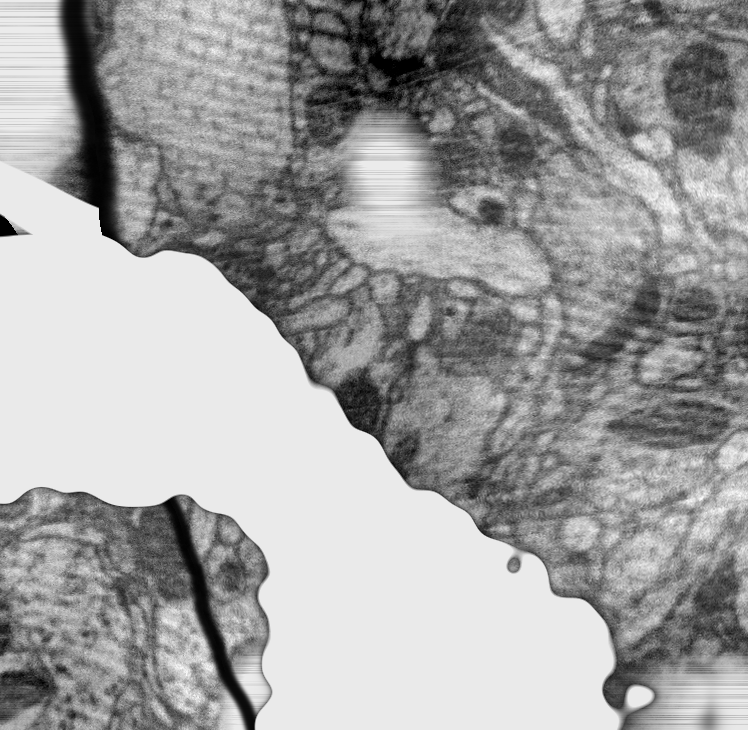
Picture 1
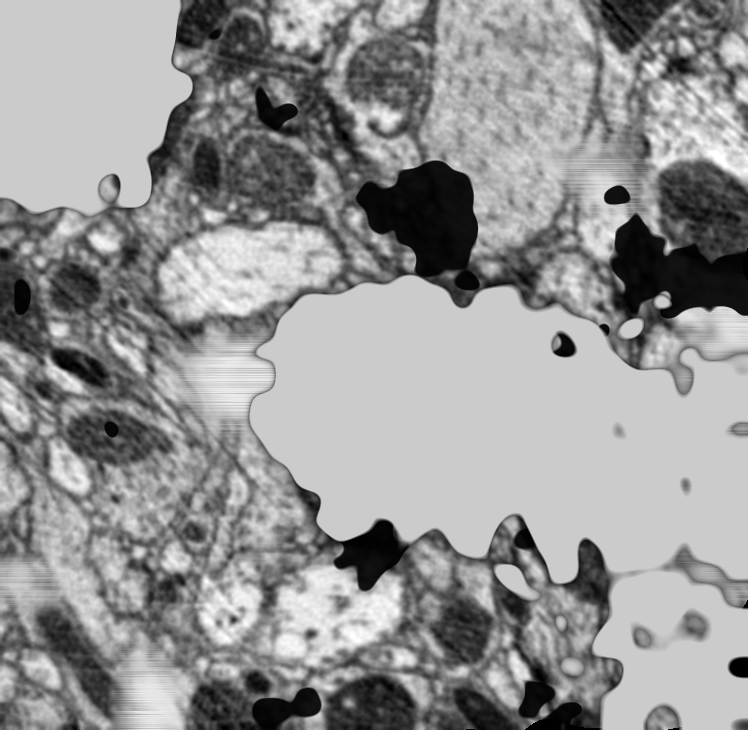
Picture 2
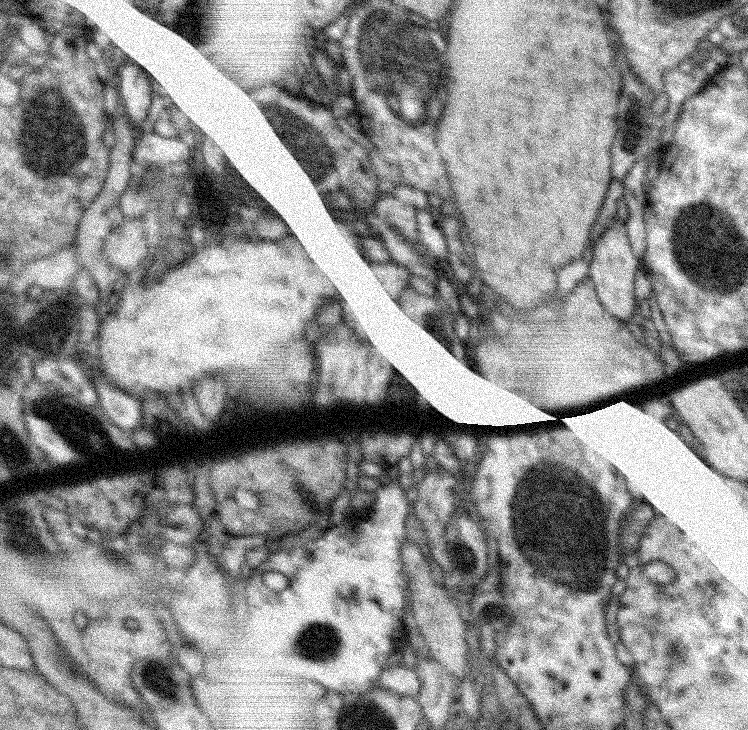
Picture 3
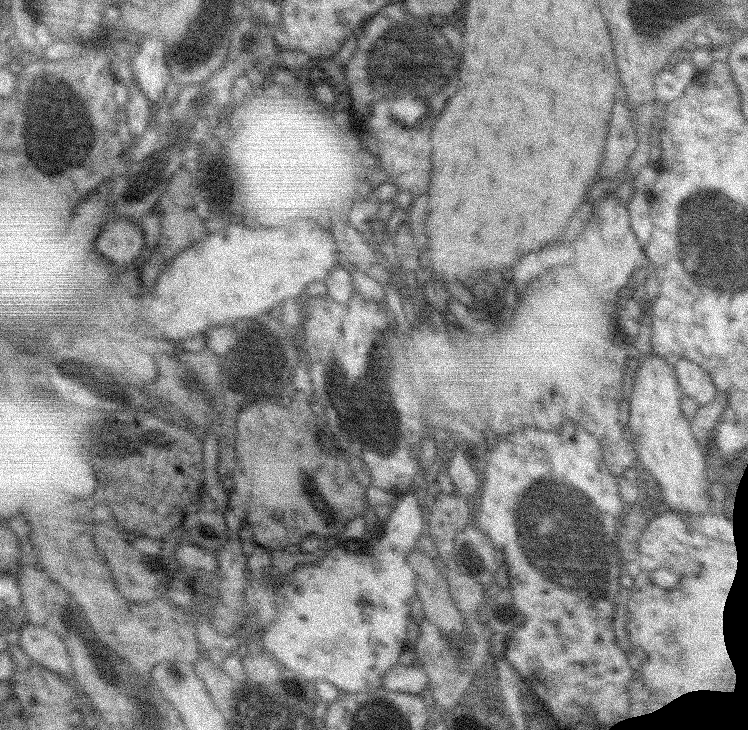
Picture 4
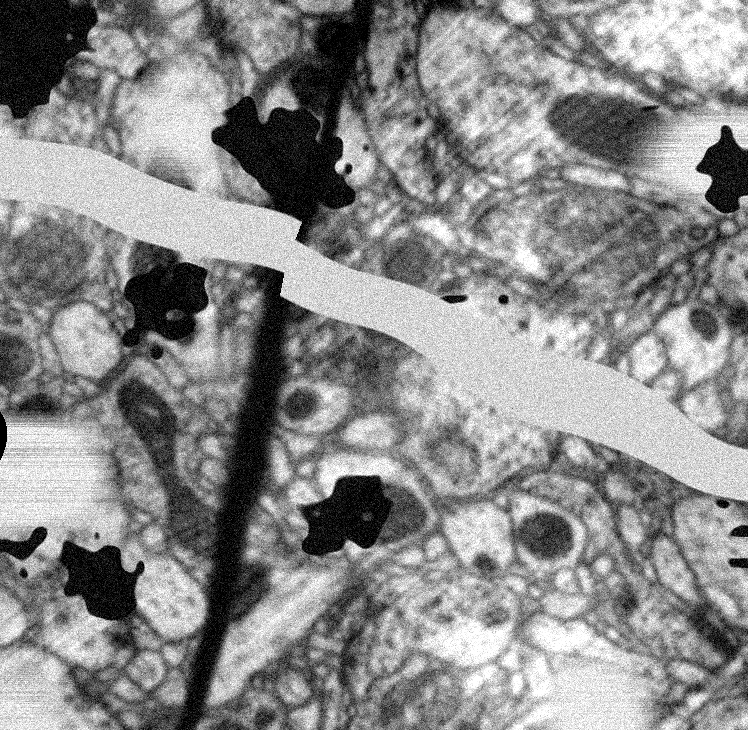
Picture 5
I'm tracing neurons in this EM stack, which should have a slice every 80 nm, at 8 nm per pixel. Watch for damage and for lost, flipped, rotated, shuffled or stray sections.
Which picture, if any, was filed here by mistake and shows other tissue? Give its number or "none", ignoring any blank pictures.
5

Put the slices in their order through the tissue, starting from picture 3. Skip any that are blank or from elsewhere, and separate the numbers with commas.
3, 4, 2, 1

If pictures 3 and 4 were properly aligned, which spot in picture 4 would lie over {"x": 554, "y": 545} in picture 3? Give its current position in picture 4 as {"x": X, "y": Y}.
{"x": 558, "y": 553}

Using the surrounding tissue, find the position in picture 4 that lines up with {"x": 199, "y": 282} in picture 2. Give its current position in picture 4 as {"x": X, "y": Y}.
{"x": 209, "y": 285}

